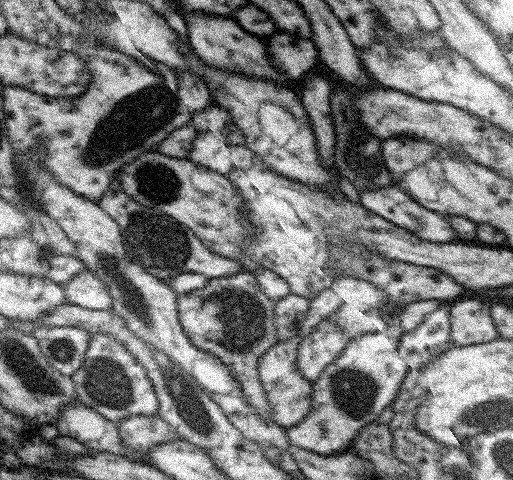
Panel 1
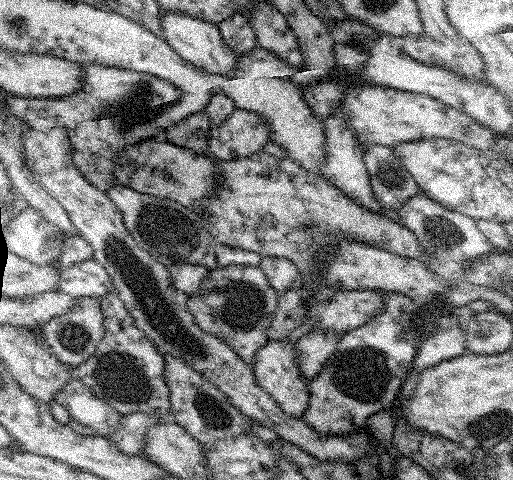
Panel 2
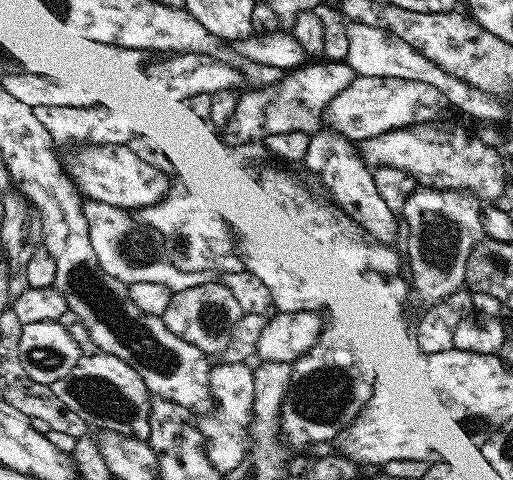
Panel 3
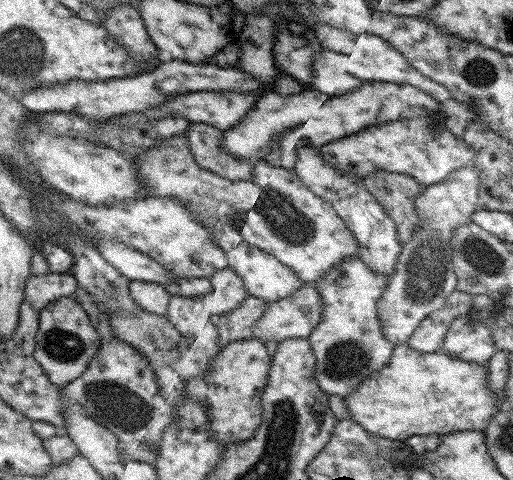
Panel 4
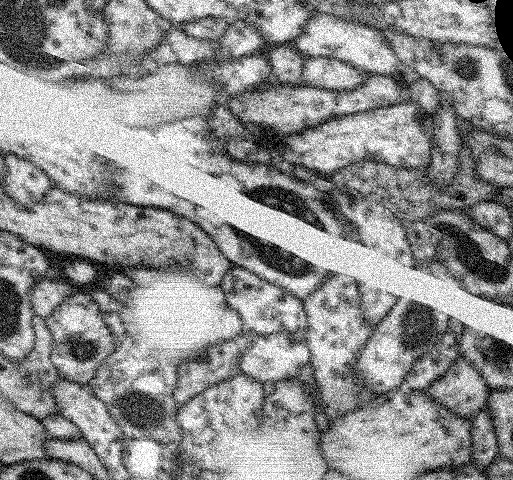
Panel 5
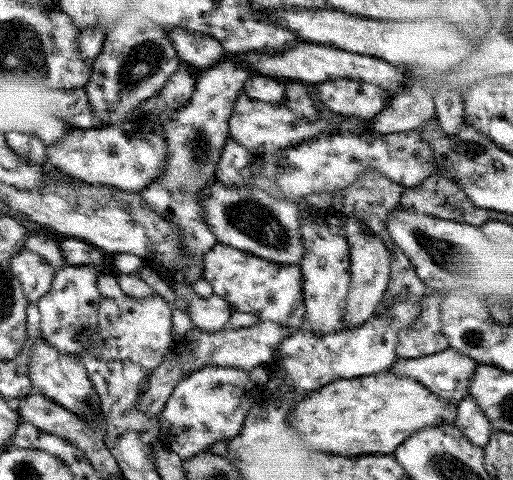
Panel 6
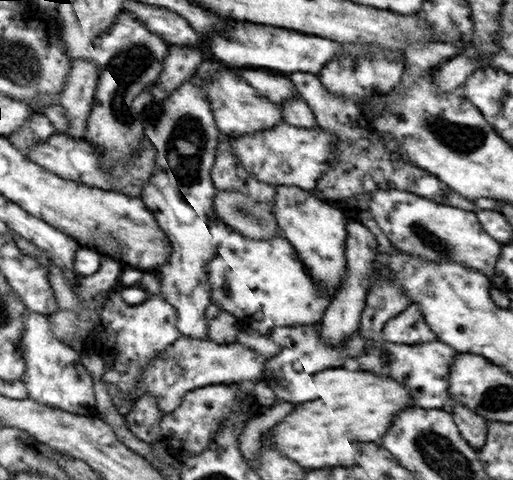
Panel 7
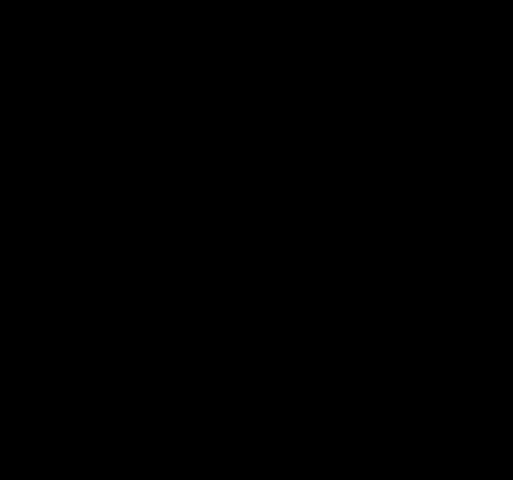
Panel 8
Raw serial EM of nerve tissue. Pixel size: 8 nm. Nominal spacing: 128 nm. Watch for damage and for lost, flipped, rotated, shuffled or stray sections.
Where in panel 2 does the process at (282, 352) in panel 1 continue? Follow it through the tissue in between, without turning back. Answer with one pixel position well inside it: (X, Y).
(276, 371)

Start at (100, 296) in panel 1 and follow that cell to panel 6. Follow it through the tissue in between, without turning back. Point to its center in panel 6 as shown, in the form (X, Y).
(32, 269)

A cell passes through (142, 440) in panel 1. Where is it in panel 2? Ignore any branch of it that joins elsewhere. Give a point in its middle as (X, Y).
(129, 436)

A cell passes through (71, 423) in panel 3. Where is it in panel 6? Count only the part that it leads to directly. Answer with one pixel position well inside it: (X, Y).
(11, 378)

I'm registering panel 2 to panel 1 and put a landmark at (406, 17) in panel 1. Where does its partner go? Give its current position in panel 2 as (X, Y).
(397, 29)

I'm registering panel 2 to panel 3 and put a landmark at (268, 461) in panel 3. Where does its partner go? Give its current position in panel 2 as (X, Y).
(306, 436)

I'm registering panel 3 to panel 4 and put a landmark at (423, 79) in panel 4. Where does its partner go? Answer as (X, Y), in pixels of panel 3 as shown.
(432, 75)

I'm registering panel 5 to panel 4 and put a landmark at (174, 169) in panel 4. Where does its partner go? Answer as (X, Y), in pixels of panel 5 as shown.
(200, 149)

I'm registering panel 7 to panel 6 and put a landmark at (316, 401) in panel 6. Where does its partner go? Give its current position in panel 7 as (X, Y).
(322, 412)

